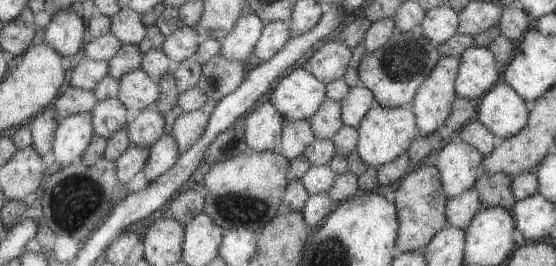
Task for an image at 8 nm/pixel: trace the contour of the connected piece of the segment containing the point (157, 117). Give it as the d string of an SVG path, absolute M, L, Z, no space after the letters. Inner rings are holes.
M152 105L140 111L125 127L129 144L137 147L149 147L165 132L163 117Z

